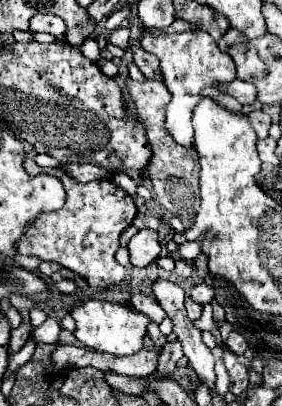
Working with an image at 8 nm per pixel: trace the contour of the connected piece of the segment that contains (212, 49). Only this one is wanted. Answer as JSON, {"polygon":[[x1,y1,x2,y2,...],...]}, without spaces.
{"polygon":[[202,30,198,32,184,32,184,34,174,34,174,36,156,36,150,38,144,34,142,38,142,48,146,52,152,52,160,60,162,68,162,80,172,94,172,100,166,108,166,130,172,138,176,138,178,144,182,146,192,146,192,110,194,106,202,100,202,90,206,86,218,88,220,84,226,86,236,78,236,68,232,68,232,58,228,54,218,50,216,40,210,34,204,34]]}

